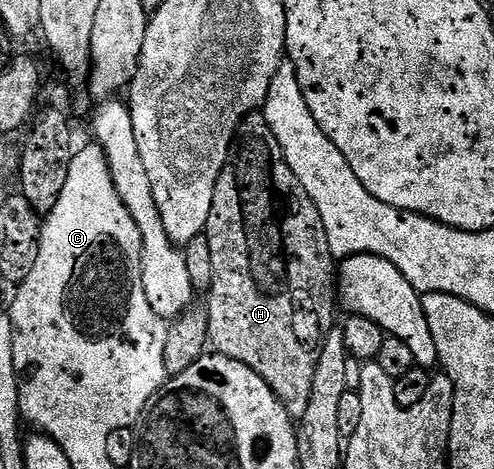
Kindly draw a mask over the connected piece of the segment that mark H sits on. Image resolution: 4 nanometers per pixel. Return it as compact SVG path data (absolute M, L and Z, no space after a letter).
M262 114L247 116L236 132L228 161L218 178L218 186L214 186L214 202L210 206L210 218L204 228L204 235L210 242L210 266L214 266L212 289L206 294L209 345L219 355L234 358L234 362L242 362L242 366L250 366L250 370L254 370L254 374L262 377L270 386L270 390L274 390L282 406L292 415L293 421L299 422L302 414L306 414L306 406L310 406L310 386L314 386L314 370L318 370L320 348L335 325L332 323L336 320L336 308L338 309L338 264L330 250L330 242L326 238L326 226L322 226L322 214L318 214L318 206L314 206L302 182L294 178L294 170L290 170L290 166L284 161L282 146L278 146L278 138L274 138L274 130L270 130Z

